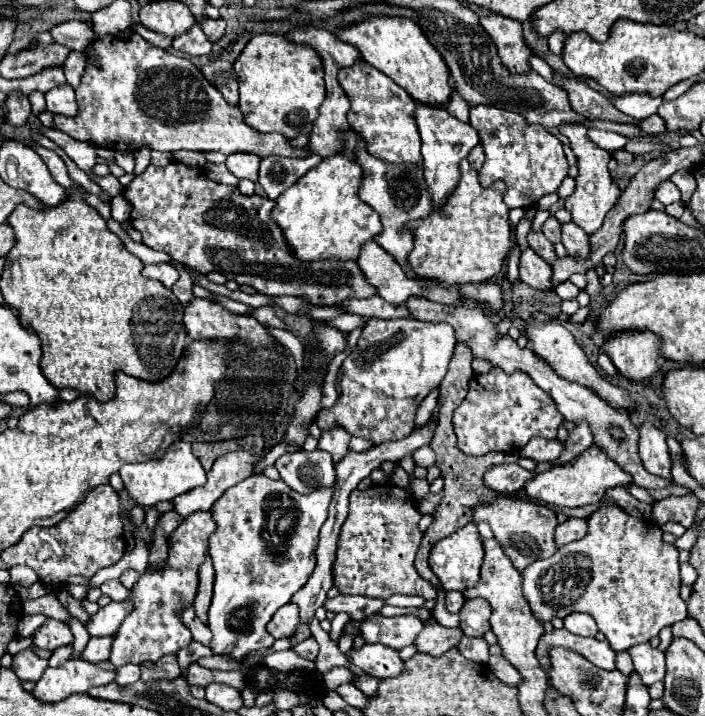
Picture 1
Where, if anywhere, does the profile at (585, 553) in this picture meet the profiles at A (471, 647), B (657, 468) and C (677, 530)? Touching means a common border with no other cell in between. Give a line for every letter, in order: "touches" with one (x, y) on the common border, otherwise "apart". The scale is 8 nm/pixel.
A: apart
B: apart
C: touches (662, 536)

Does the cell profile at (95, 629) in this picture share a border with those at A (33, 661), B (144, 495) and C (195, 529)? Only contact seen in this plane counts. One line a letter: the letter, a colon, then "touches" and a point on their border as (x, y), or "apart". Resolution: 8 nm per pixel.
A: apart
B: apart
C: touches (127, 615)

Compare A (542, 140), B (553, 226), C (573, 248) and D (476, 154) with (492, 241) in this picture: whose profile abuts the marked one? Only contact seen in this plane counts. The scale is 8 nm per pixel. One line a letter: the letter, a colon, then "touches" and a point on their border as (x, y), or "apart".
A: touches (492, 184)
B: apart
C: apart
D: touches (471, 166)

